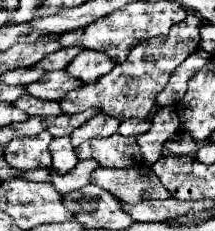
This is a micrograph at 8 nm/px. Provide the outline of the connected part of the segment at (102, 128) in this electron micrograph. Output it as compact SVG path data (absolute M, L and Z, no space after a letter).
M99 113L71 133L71 143L73 143L73 147L77 147L83 141L93 139L93 137L109 137L109 135L117 133L117 129L119 129L119 121L115 117Z

